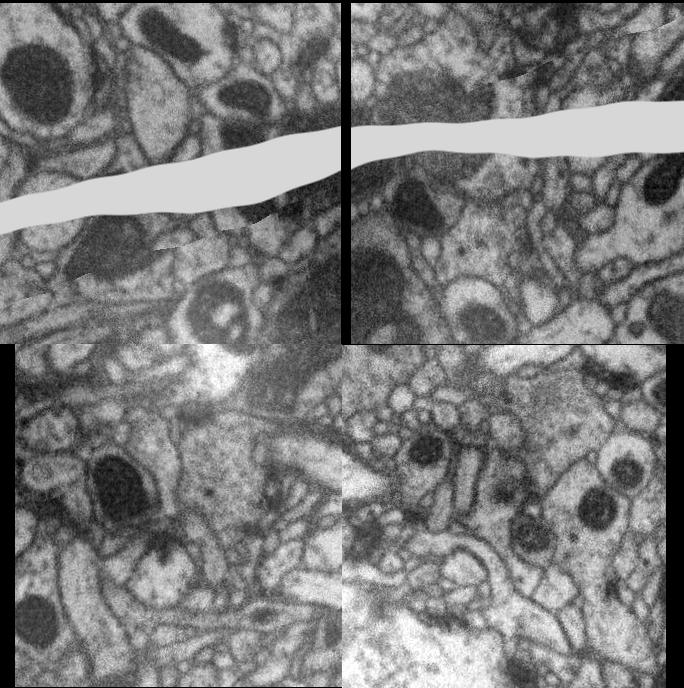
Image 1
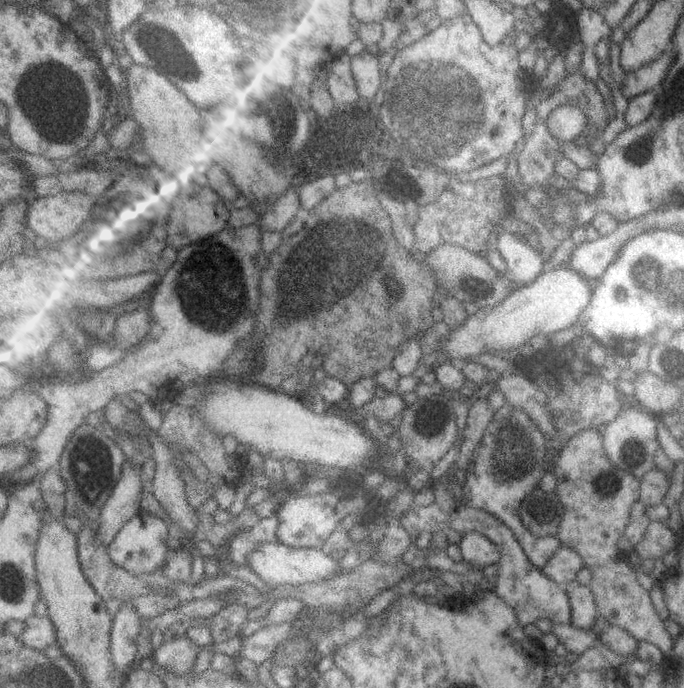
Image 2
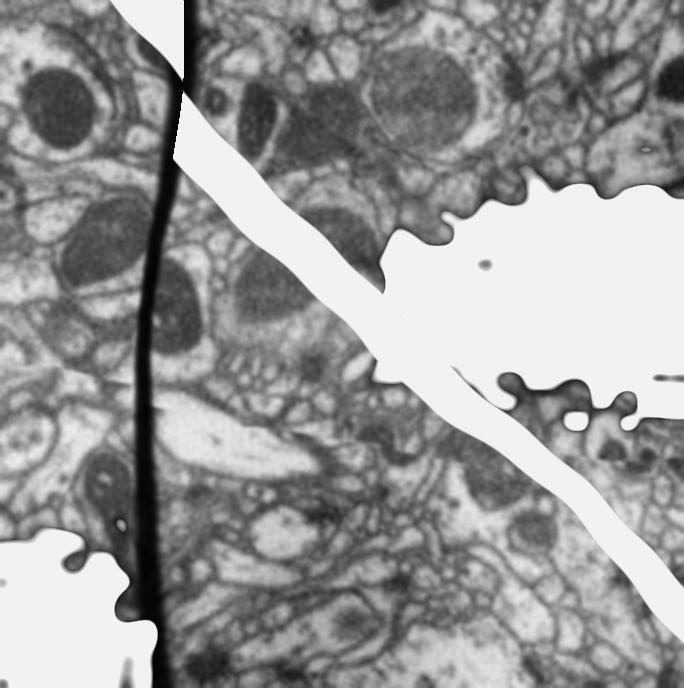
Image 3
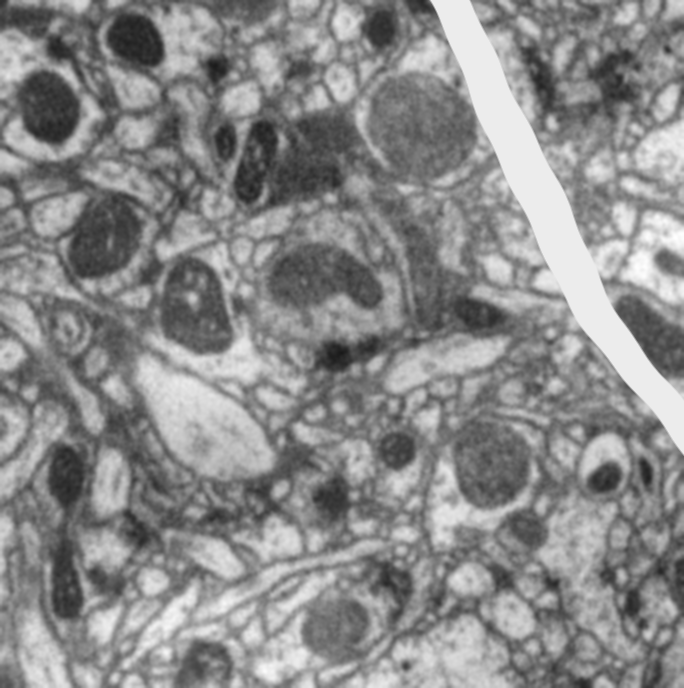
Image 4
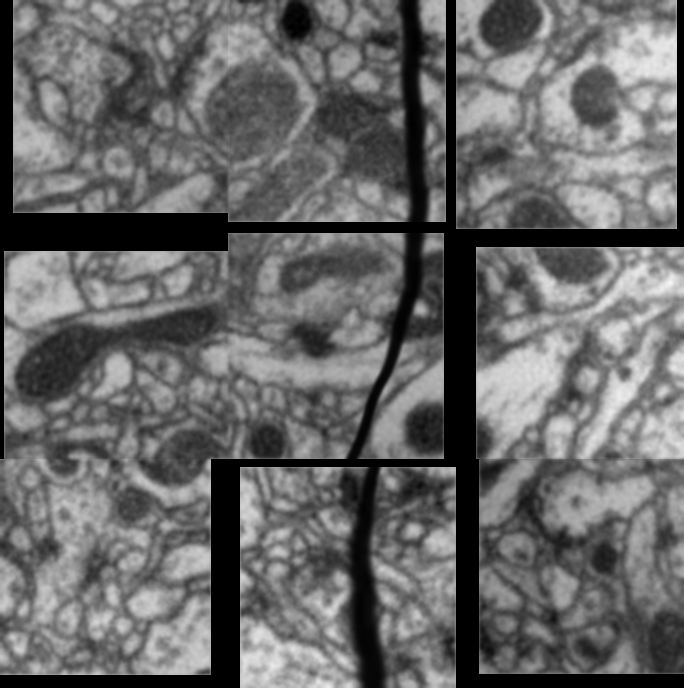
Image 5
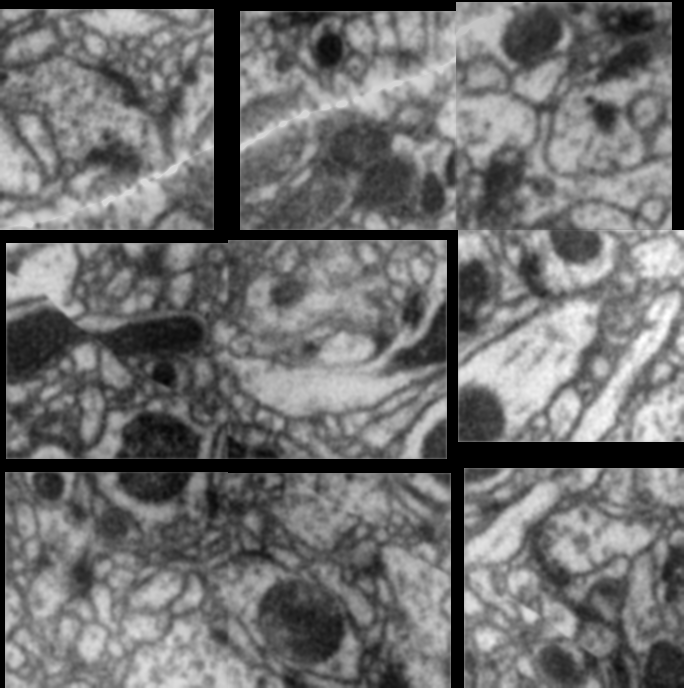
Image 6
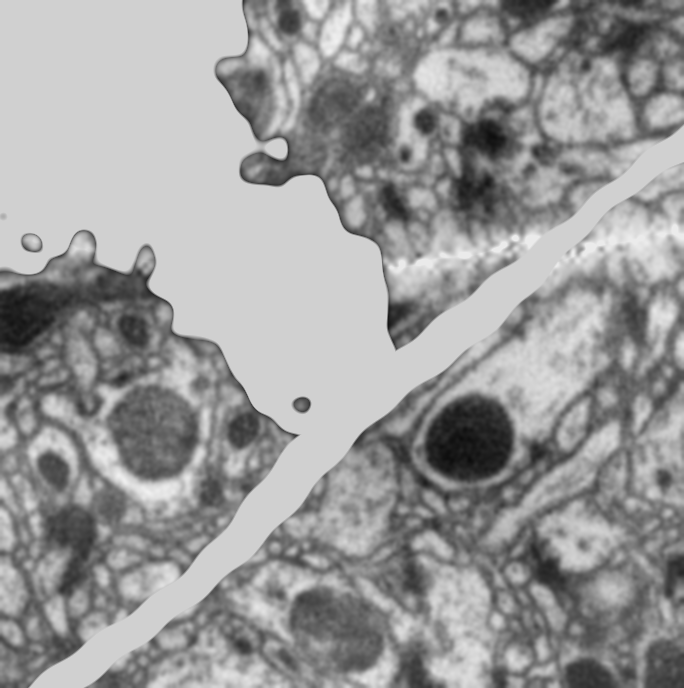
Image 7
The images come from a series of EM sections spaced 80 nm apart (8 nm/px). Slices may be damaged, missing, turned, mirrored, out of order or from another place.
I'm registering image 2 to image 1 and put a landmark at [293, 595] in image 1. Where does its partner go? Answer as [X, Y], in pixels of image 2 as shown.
[269, 574]

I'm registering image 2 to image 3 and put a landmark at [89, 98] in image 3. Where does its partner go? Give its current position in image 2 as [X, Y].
[84, 93]

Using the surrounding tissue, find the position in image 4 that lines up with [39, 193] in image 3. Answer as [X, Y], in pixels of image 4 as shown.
[37, 190]

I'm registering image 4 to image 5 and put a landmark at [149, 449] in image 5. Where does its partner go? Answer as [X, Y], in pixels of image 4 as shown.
[534, 437]

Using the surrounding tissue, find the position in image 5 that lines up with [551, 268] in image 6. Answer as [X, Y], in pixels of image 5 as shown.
[543, 285]

